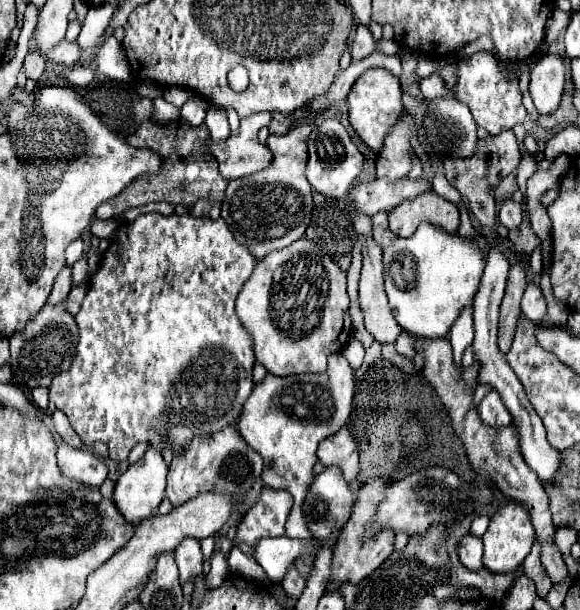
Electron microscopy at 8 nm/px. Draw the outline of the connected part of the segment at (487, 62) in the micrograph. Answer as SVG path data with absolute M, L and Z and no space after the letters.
M477 51L469 59L463 59L459 63L459 81L453 91L455 97L471 109L475 123L485 127L489 135L499 135L499 131L511 129L523 123L523 119L527 117L527 111L521 103L517 75L509 73L489 51Z

